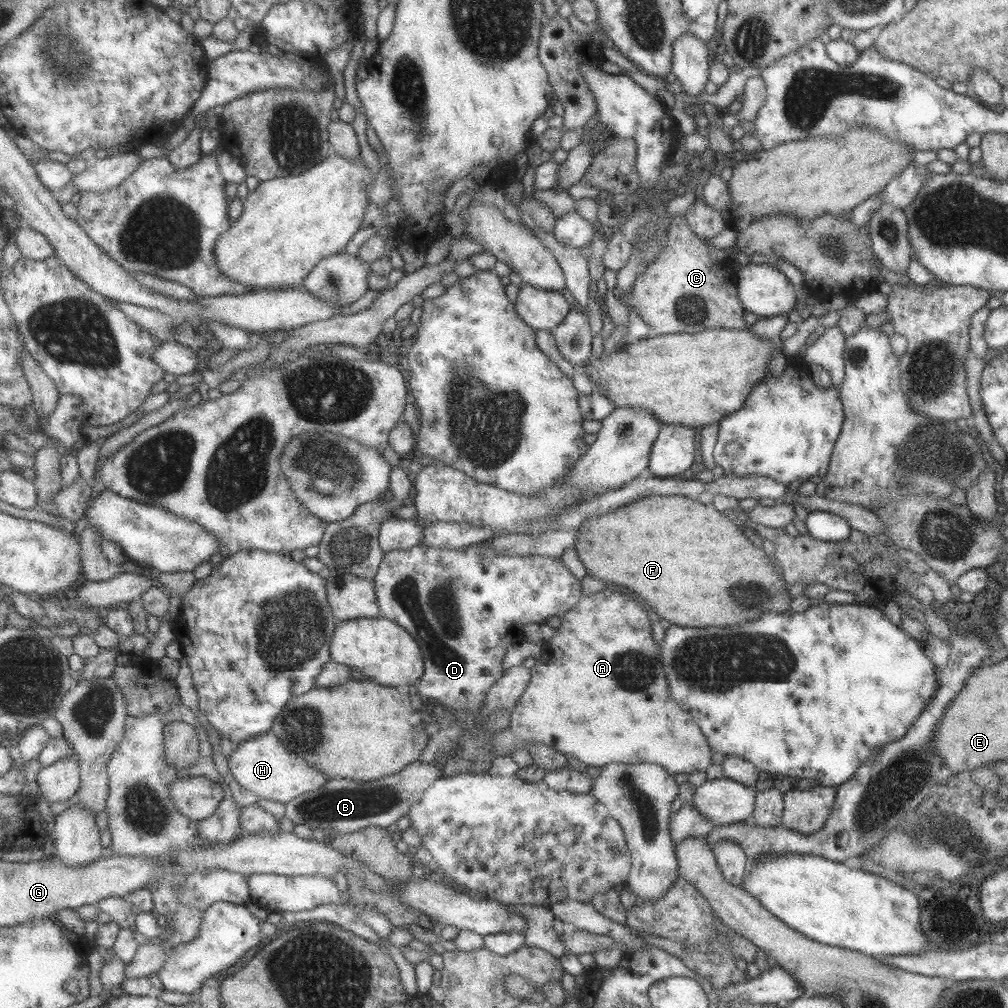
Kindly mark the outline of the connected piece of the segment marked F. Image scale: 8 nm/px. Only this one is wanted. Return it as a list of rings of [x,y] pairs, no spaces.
[[[651,494],[651,496],[643,496],[643,498],[637,498],[633,500],[633,504],[624,504],[615,508],[615,510],[609,510],[601,516],[593,518],[585,518],[581,524],[579,524],[577,531],[575,531],[575,553],[577,553],[577,559],[583,563],[585,567],[585,574],[599,580],[603,578],[603,582],[613,582],[613,584],[621,584],[621,586],[627,586],[629,590],[633,590],[635,594],[641,596],[649,606],[653,606],[653,610],[665,618],[667,622],[671,624],[677,624],[677,626],[735,626],[735,624],[743,624],[743,622],[751,622],[755,618],[759,618],[761,614],[765,613],[785,613],[788,612],[789,597],[788,587],[783,583],[781,576],[773,570],[769,557],[765,555],[765,552],[761,547],[755,547],[749,541],[746,535],[744,535],[742,528],[736,526],[727,517],[724,512],[718,511],[712,504],[702,504],[698,502],[695,497],[686,497],[683,495],[677,496],[665,496],[659,494]]]

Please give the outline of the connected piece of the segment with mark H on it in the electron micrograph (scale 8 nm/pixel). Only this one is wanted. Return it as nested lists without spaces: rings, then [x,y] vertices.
[[[267,732],[257,738],[252,736],[237,744],[233,754],[229,756],[228,767],[233,778],[245,790],[253,792],[260,799],[283,803],[289,803],[300,795],[318,790],[330,780],[327,774],[315,768],[309,761],[285,748],[285,743],[273,732]]]

